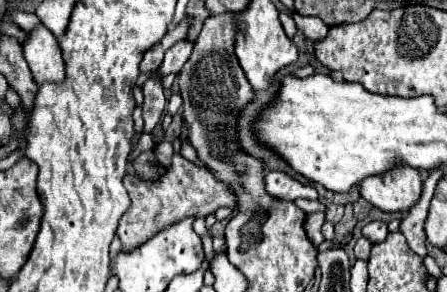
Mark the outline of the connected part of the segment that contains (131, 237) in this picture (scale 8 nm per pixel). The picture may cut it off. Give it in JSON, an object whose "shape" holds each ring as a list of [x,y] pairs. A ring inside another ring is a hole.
{"shape":[[[173,153],[171,165],[165,169],[159,181],[143,181],[135,171],[129,171],[123,183],[131,197],[131,207],[119,221],[117,229],[117,235],[123,243],[123,253],[137,249],[157,231],[171,227],[173,223],[185,217],[207,217],[209,213],[215,213],[219,207],[235,207],[235,195],[223,183],[215,181],[209,169],[191,163],[181,153]]]}

